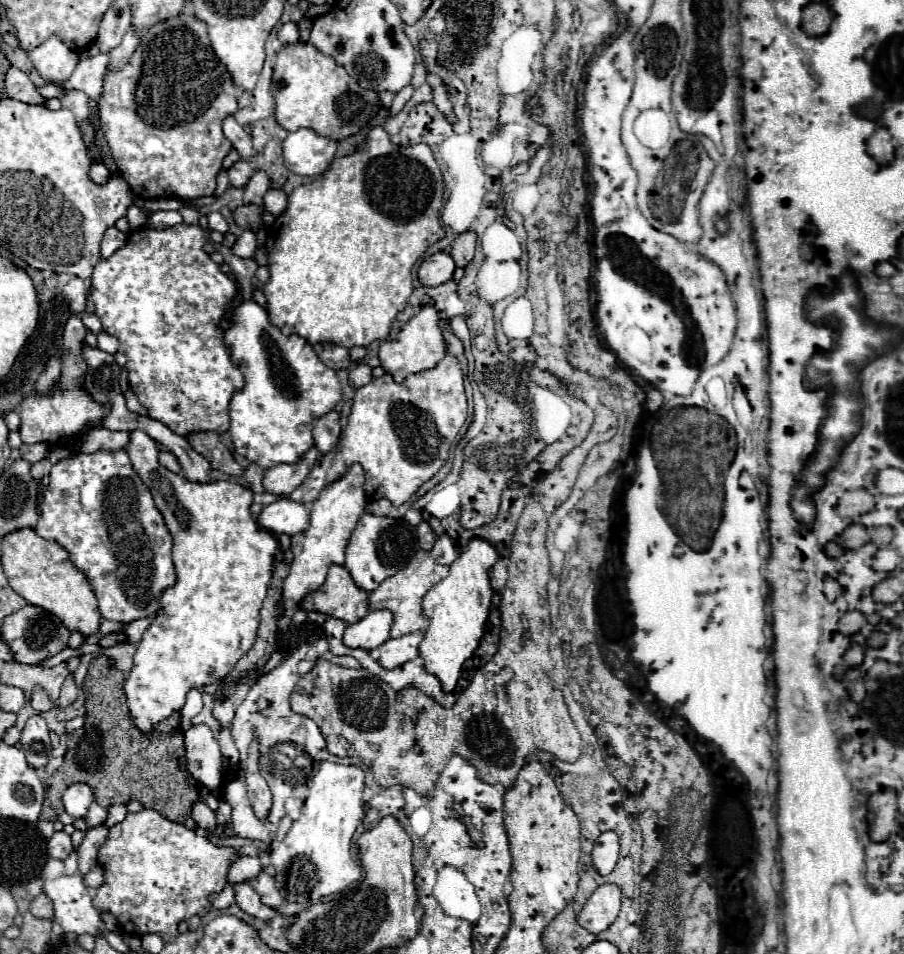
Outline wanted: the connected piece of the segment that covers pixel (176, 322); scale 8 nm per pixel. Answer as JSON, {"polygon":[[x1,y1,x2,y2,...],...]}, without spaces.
{"polygon":[[175,225,169,229,149,229,149,227,141,227,137,231,129,233,129,239,125,243,125,247,121,247,119,251,115,251,111,257,107,259,99,259,99,263,93,269,91,275,91,291,93,291,93,303,95,303,95,313,103,323,103,329,117,337,121,341,119,351,127,355,127,371,129,371,129,385,135,391,139,403,147,409,151,419,161,421,163,425,167,425,173,433,187,437,191,433,201,433,201,431,217,431,217,433,225,433,229,429,229,401,233,397,235,391,241,391,245,381,243,381,243,373,231,363,229,357,229,349,223,341,223,331,219,329,219,323,225,315,225,311,229,309,229,303,235,299,237,295,237,285,219,269,217,263,213,263,209,259,209,255,203,251,203,245,209,241,209,231,201,229,201,227,193,227,193,225]]}

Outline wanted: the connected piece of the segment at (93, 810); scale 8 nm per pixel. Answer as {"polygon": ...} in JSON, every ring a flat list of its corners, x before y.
{"polygon":[[91,803,89,811,87,811,87,815,85,815,85,823,87,823,87,827,103,825,105,817,107,817,107,809,103,809,103,807,97,805,97,803]]}

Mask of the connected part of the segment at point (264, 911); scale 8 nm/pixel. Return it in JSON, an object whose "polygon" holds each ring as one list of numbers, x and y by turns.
{"polygon":[[243,881,243,883,237,883,235,885,235,899,237,899,237,905,251,917,257,917,257,919,273,919,277,917,279,913,267,905,261,903,259,895]]}

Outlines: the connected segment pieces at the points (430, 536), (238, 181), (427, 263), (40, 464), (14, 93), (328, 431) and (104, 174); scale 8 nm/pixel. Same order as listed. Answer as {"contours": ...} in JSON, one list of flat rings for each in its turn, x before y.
{"contours":[[[421,521,421,523,417,525,417,539,419,539,419,547,421,547,423,551,429,551,429,549,433,547,437,535,433,533,433,529,429,527,427,521]],[[241,159,241,161,237,161,227,173,229,173,229,183,231,183,233,187,245,187,247,181,251,179,251,175,253,175,253,167,251,167,249,161]],[[435,253,419,265,417,277,423,285,437,287,437,285,447,283,453,277,453,271,455,271,455,263,453,263,451,255]],[[43,459,43,461,37,461,37,463,31,465,31,477,37,479,37,481,39,481,41,477,49,475,49,471,51,471,51,461,49,461,49,459]],[[9,67,7,75,5,75,5,95,23,103,31,103,31,105,41,105,45,103,45,99,41,97,41,93,37,91,37,87,29,81,27,73,23,73,17,67]],[[331,411,323,417,319,417,319,421,315,421,315,427,313,427,313,437,315,437,315,447,325,455,329,453,337,439,339,439,339,433,341,433,341,427,339,427,339,413,337,411]],[[93,163,89,175,91,175,91,179,93,179,97,185,105,185,107,179,109,179,109,171,107,171,107,167,105,167,103,163]]]}

